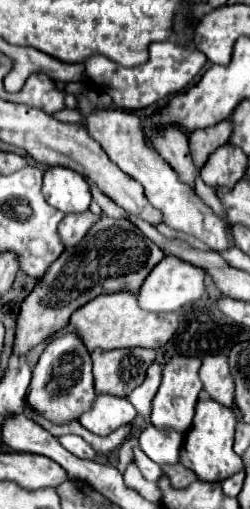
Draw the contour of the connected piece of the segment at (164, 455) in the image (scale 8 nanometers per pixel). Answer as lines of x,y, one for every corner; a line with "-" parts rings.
153,424
147,426
139,436
139,448
159,466
177,464
183,446
183,434
171,430
159,430

